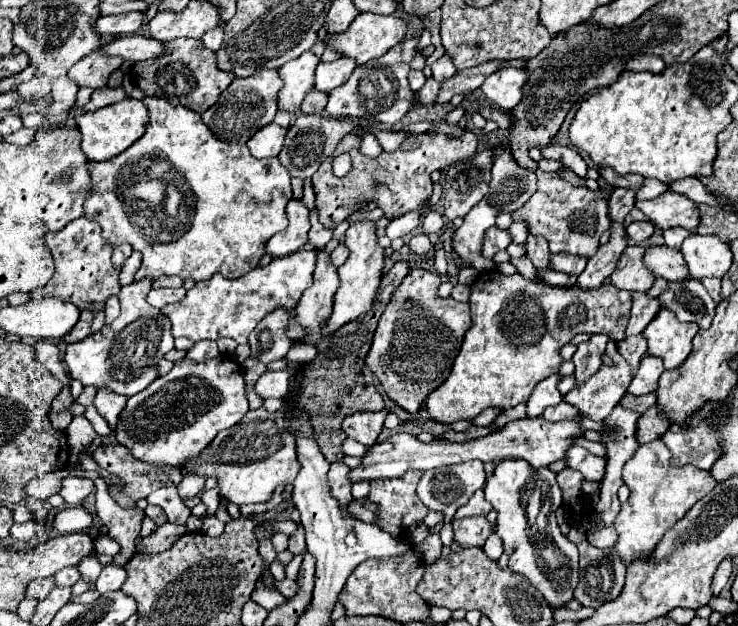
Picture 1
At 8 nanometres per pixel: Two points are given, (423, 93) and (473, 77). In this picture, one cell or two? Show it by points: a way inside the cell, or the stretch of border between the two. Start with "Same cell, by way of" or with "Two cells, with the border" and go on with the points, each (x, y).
Two cells, with the border (434, 105), (434, 100), (438, 97), (438, 92), (440, 91), (441, 83)

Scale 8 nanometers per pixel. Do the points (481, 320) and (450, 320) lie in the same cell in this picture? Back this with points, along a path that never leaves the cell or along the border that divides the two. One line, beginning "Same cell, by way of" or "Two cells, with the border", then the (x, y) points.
Two cells, with the border (428, 397), (450, 376), (452, 366), (460, 353), (464, 336), (472, 327), (469, 303)

